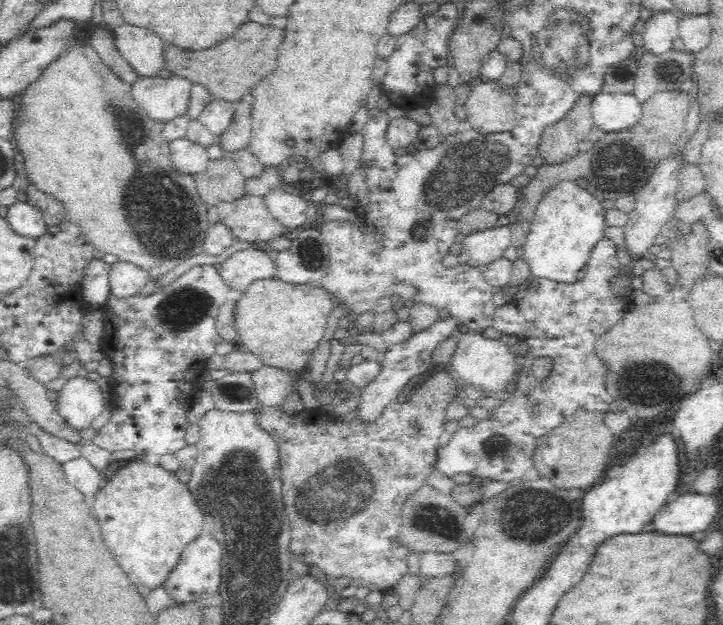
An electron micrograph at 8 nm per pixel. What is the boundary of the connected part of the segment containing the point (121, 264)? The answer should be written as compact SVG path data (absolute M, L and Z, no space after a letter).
M118 261L111 266L109 281L111 294L128 298L140 294L148 284L151 274L132 262Z

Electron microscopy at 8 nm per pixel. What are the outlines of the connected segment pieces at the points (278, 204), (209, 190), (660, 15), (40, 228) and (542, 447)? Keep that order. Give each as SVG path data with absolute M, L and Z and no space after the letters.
M276 188L262 198L268 212L286 228L301 229L309 224L306 218L308 200L305 195Z
M229 158L210 161L205 172L193 174L199 196L208 206L219 201L234 202L248 194L246 177Z
M676 10L653 12L645 21L642 33L647 52L660 54L672 51L672 41L679 38L679 18Z
M26 201L10 204L5 219L10 228L20 236L37 238L47 230L43 214Z
M580 408L574 415L566 419L562 426L554 428L546 436L538 440L538 448L534 454L534 468L540 476L552 480L556 488L570 490L570 488L588 488L598 480L602 472L610 448L612 432L604 426L602 416L596 412L588 412Z

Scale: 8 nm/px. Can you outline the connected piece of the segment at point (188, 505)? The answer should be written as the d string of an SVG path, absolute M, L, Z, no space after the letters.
M132 458L126 466L106 474L106 486L98 490L92 514L102 528L102 536L132 584L158 588L180 560L184 548L194 542L204 528L202 512L176 474L160 465L150 466L143 458Z

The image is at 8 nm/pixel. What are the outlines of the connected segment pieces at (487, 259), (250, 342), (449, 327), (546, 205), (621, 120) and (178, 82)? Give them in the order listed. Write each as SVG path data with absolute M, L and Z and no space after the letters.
M500 226L474 231L463 236L461 244L470 263L483 267L502 257L506 248L512 244L510 229Z
M280 279L257 280L250 284L237 301L237 341L264 365L282 369L291 375L306 373L312 353L324 340L332 308L334 298L318 285L287 283Z
M453 316L445 319L439 318L426 330L413 333L408 342L389 348L377 361L363 360L361 363L353 364L347 372L345 384L354 384L362 389L358 416L372 420L383 412L386 404L398 400L398 396L402 392L408 392L411 380L426 373L432 366L431 355L435 348L442 342L450 340L450 337L457 335L455 331L458 324L460 324L460 320Z
M560 180L546 190L538 201L528 232L521 243L524 248L521 255L529 264L531 274L534 277L546 277L562 282L580 280L585 275L592 247L604 237L604 229L607 227L606 211L602 207L602 201L595 197L590 188L581 188L575 180Z
M600 91L593 96L591 111L596 125L606 132L621 131L628 124L638 124L643 115L642 103L635 94Z
M142 75L131 85L131 96L144 114L165 123L184 115L192 85L190 79L184 77Z

